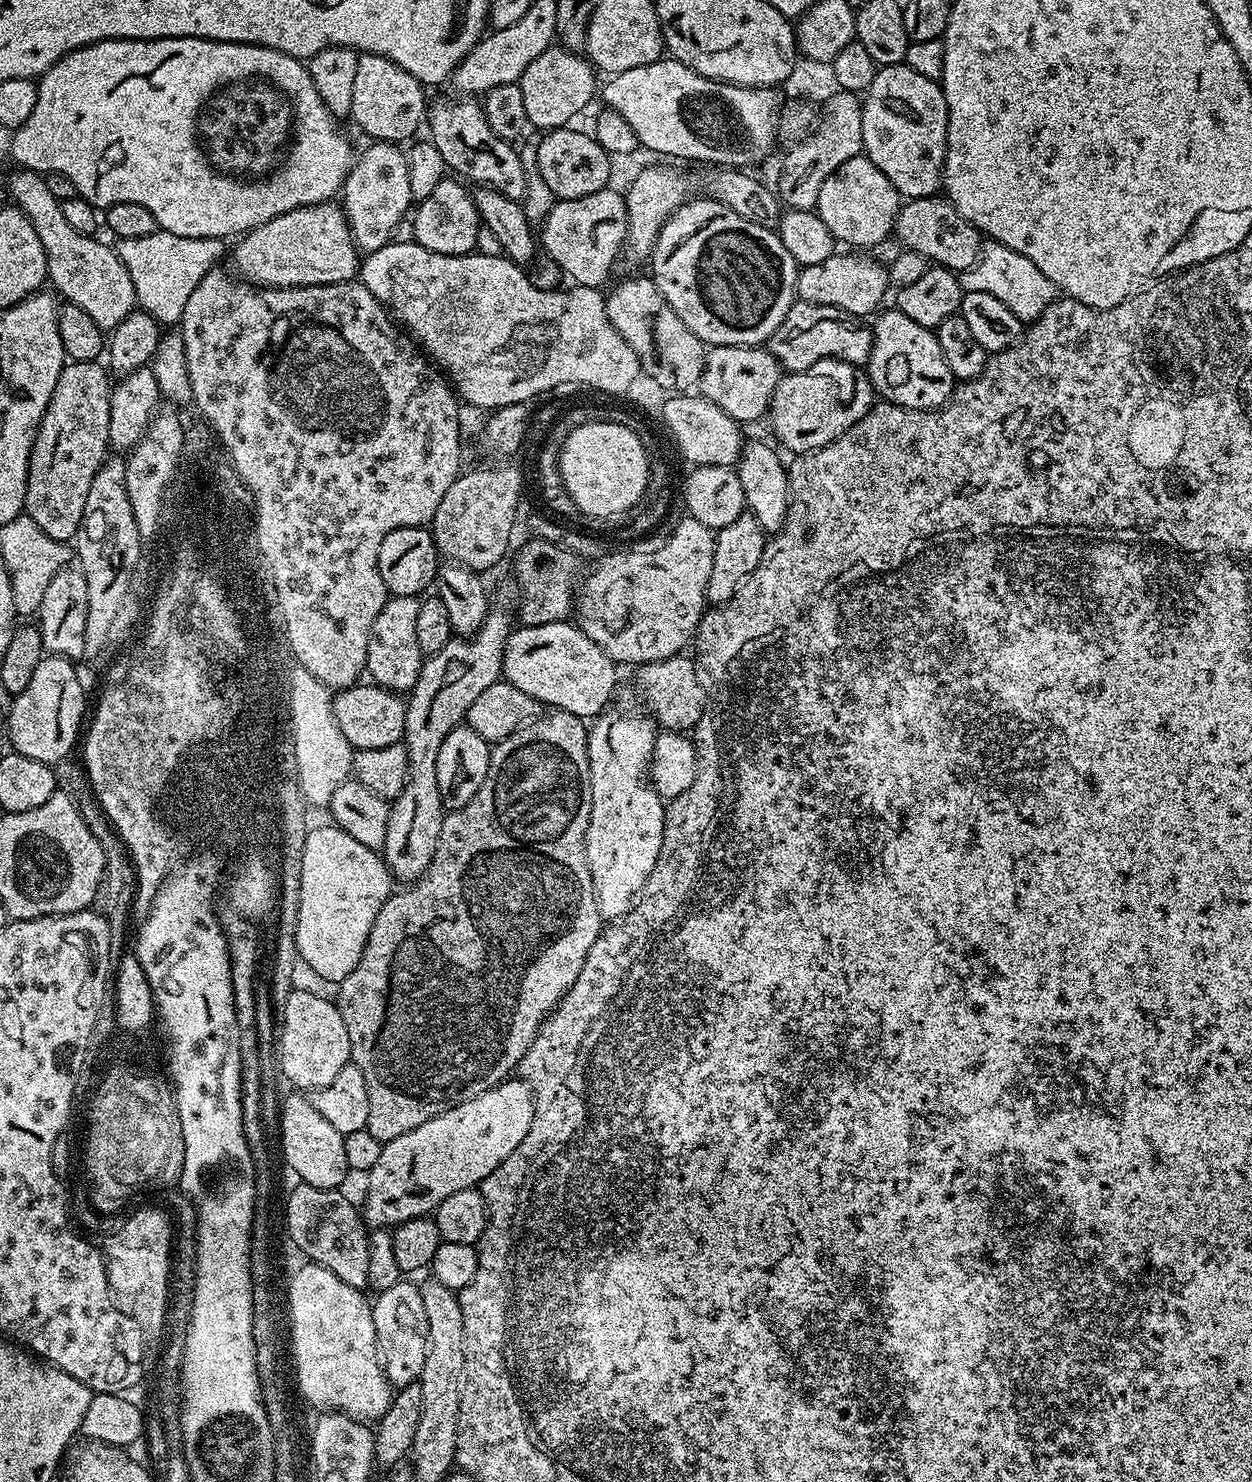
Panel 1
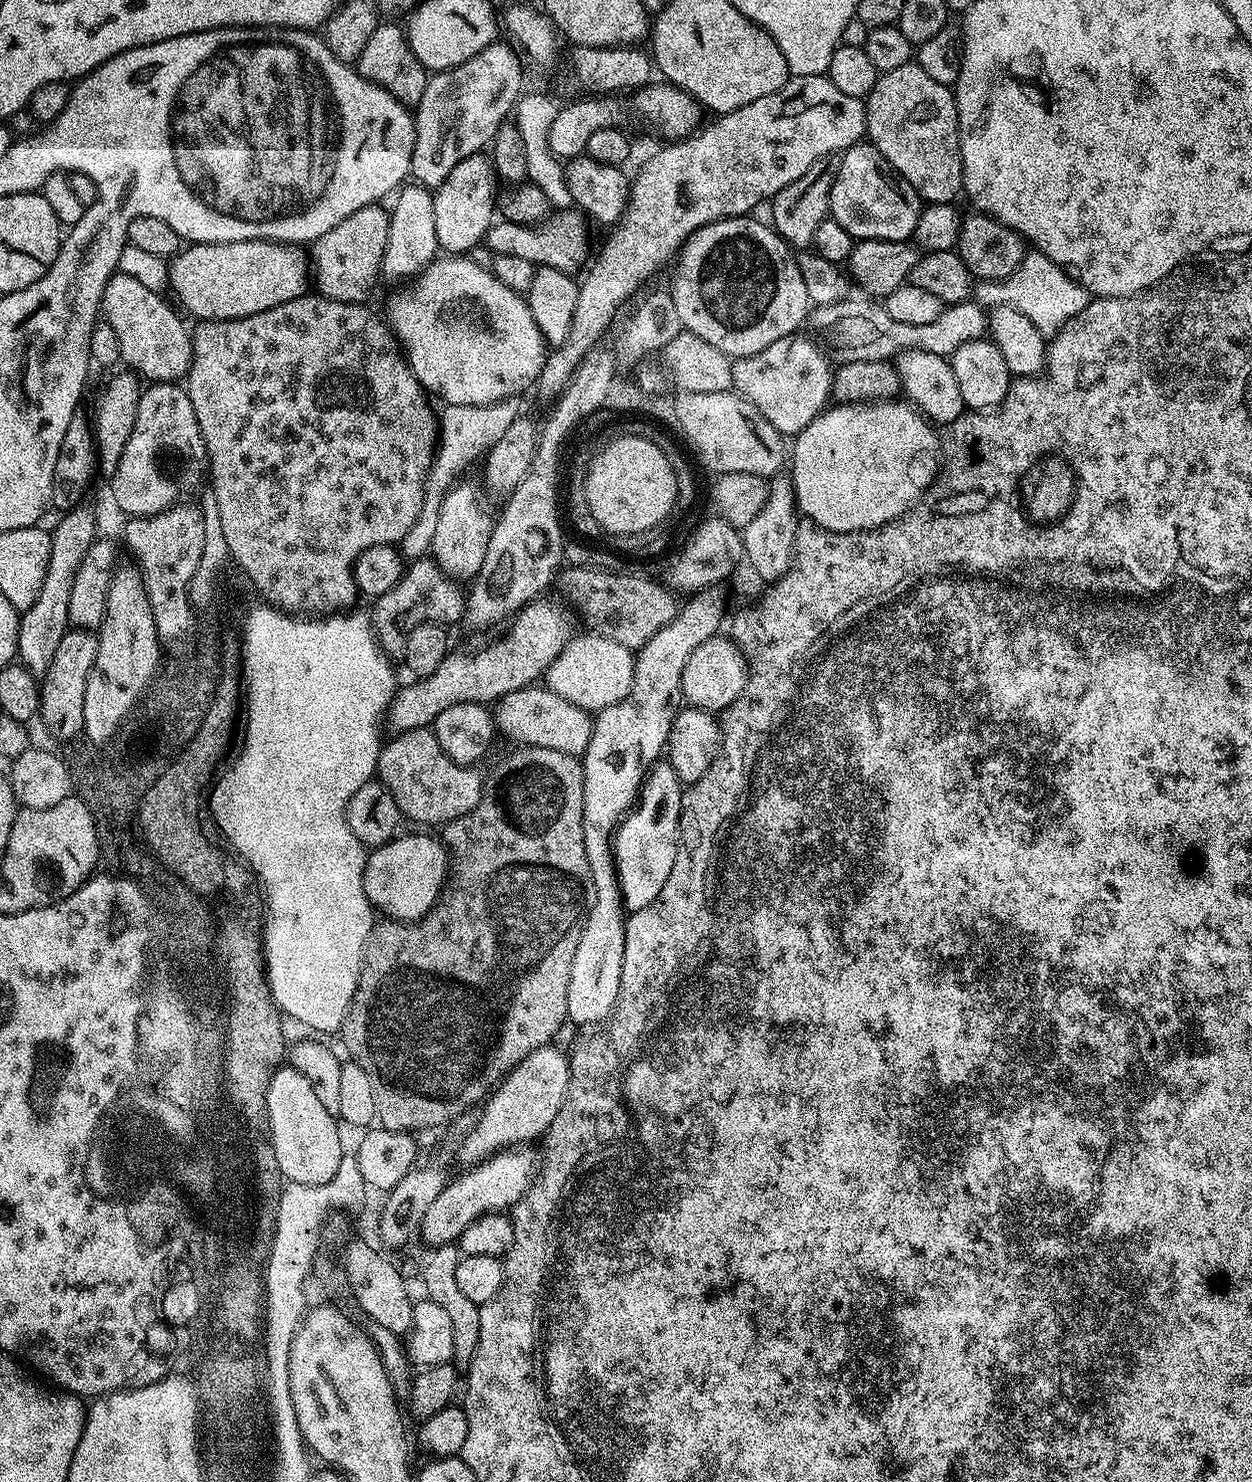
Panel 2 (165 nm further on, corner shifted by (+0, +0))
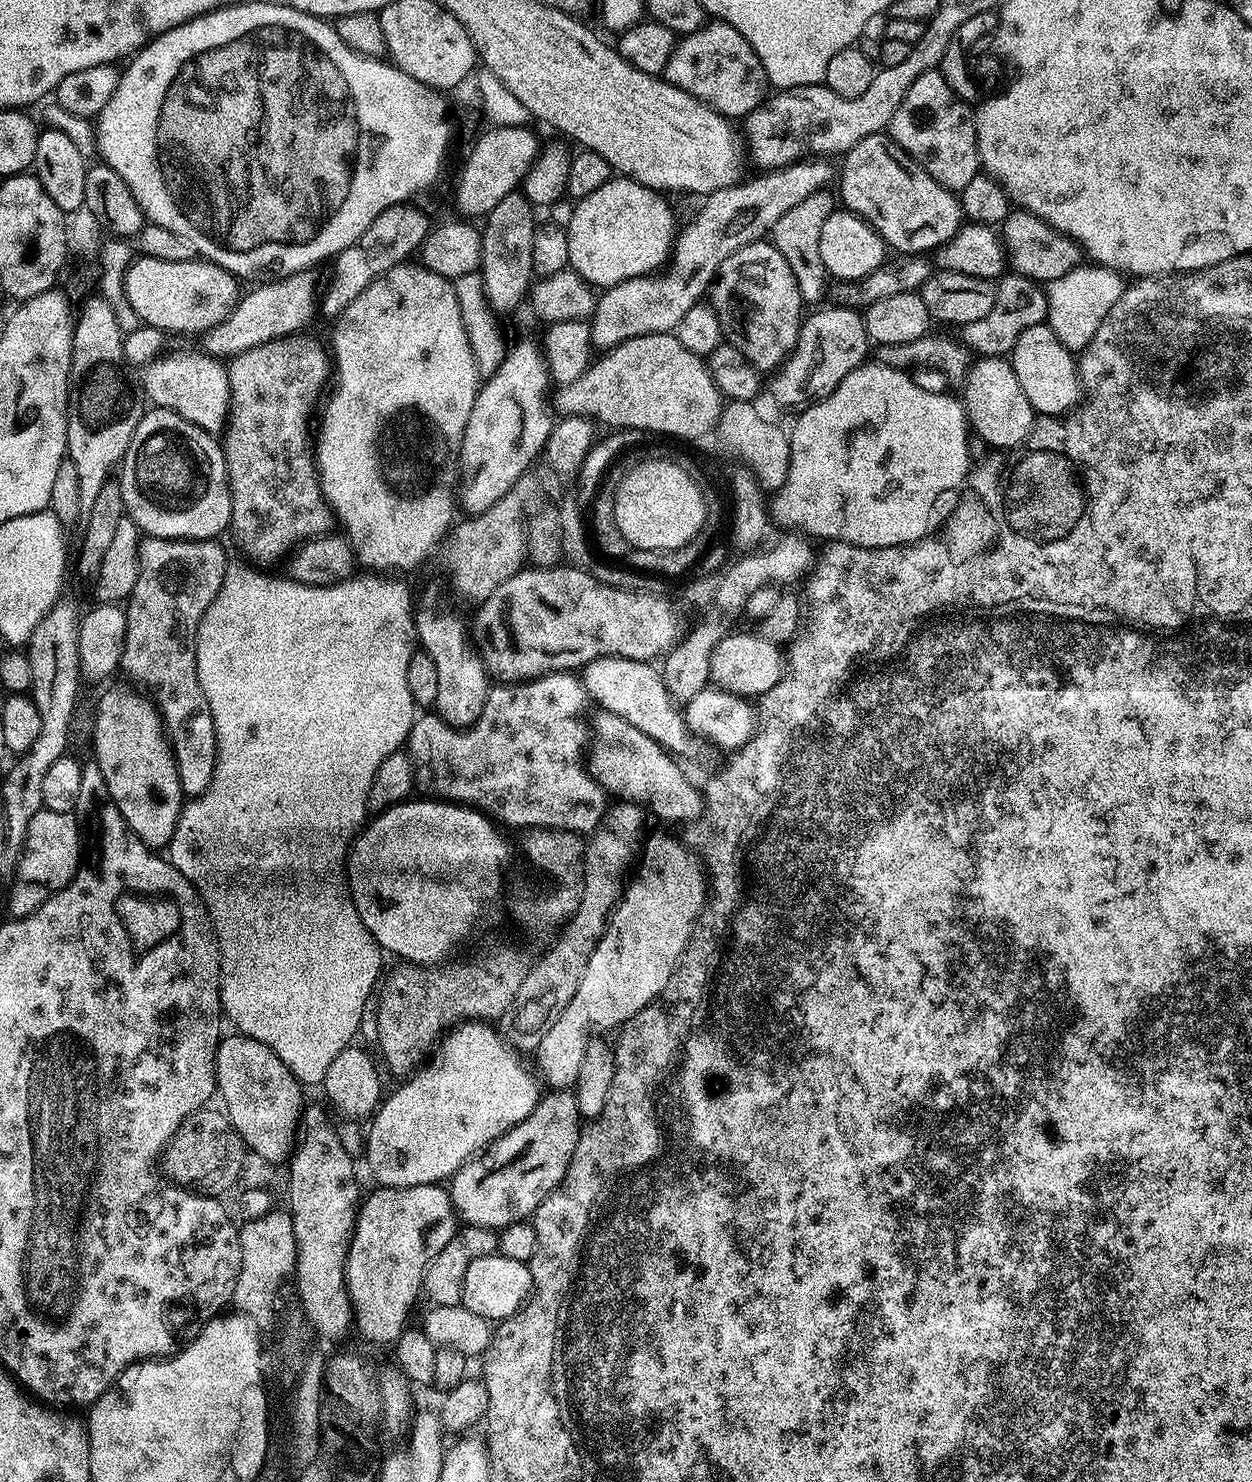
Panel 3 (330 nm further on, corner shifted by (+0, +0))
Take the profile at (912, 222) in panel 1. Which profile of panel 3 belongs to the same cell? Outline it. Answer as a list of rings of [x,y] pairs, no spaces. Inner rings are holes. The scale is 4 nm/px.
[[[1023,210],[1009,211],[1004,223],[999,225],[1006,264],[1015,275],[1025,276],[1037,282],[1047,282],[1070,274],[1082,262],[1082,249],[1075,240],[1054,230],[1042,218]]]

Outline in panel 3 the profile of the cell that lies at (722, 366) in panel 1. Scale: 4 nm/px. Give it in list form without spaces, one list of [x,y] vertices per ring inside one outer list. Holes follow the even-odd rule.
[[[833,307],[820,308],[813,316],[803,317],[792,355],[775,369],[771,377],[772,396],[784,408],[800,410],[826,398],[838,386],[838,382],[846,378],[846,374],[869,359],[870,341],[863,315],[855,307]]]

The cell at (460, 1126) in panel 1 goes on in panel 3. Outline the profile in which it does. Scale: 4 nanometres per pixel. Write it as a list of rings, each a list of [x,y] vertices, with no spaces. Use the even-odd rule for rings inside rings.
[[[664,832],[654,833],[649,840],[647,837],[640,869],[638,864],[636,877],[634,872],[627,881],[603,938],[590,954],[590,962],[586,962],[586,974],[582,974],[574,998],[536,1047],[539,1079],[544,1079],[549,1089],[568,1090],[575,1085],[590,1026],[621,1027],[652,1003],[670,982],[706,903],[706,876],[701,861],[680,844]]]

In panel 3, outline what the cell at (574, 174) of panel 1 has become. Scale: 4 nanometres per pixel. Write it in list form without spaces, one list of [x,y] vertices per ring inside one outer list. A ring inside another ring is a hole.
[[[617,175],[608,180],[594,194],[586,194],[572,205],[574,218],[570,218],[566,229],[568,234],[568,262],[571,271],[583,278],[584,283],[597,289],[612,288],[618,282],[630,278],[653,275],[663,269],[670,259],[674,237],[678,232],[678,223],[672,217],[672,208],[661,193],[653,188],[642,186],[628,177]]]

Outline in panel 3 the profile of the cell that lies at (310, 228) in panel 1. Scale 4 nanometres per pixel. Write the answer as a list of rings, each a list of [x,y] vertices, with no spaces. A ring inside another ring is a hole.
[[[140,256],[133,259],[124,278],[125,298],[133,307],[133,313],[138,316],[147,327],[158,328],[165,334],[171,332],[197,332],[203,334],[209,332],[214,326],[218,326],[236,309],[236,302],[242,295],[237,277],[227,272],[222,266],[212,263],[211,260],[197,258],[195,260],[179,260],[178,262],[166,262],[158,258]]]

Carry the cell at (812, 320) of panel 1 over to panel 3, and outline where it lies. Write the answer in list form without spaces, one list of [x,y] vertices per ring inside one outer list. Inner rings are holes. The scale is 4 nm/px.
[[[1005,274],[999,277],[995,289],[996,297],[994,306],[990,306],[990,314],[986,314],[986,318],[978,318],[978,322],[970,322],[959,329],[959,343],[977,357],[1007,357],[1014,342],[1018,342],[1018,337],[1025,330],[1030,330],[1030,326],[1043,324],[1048,319],[1048,303],[1044,297],[1044,288],[1037,281],[1025,276]]]

